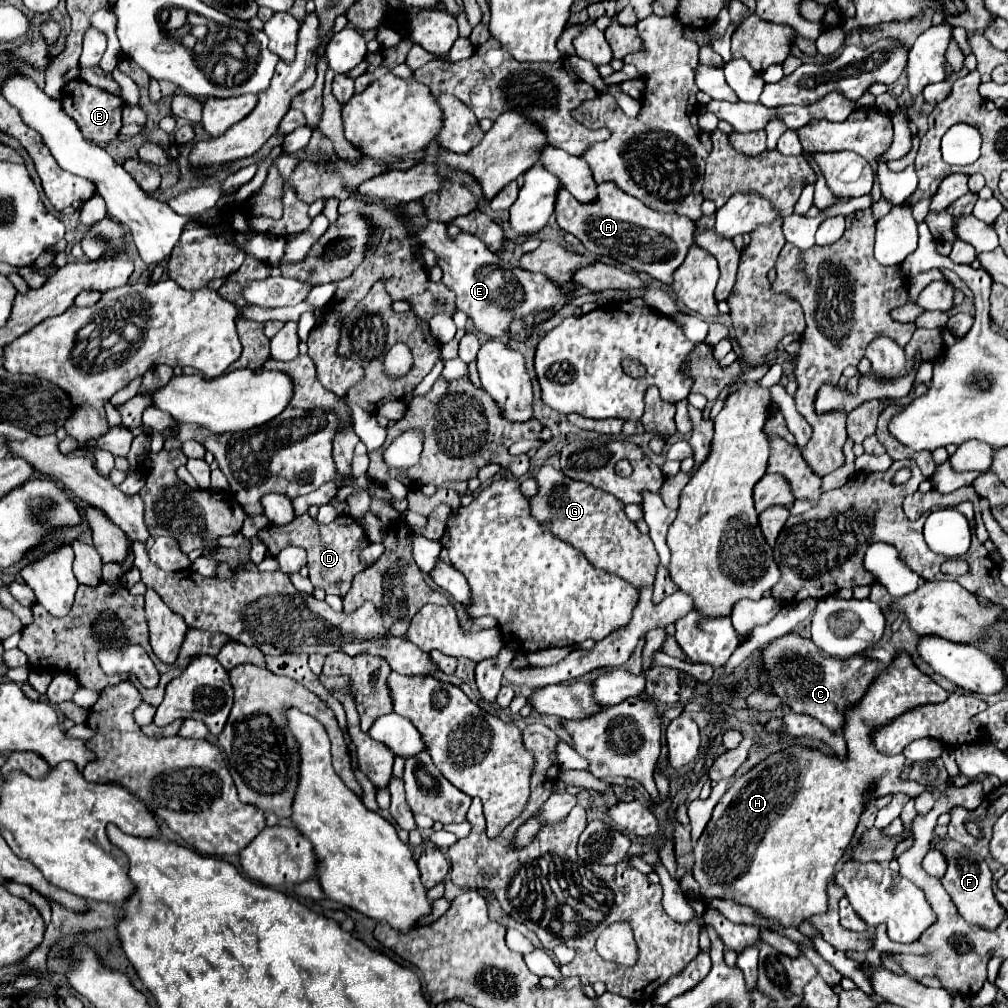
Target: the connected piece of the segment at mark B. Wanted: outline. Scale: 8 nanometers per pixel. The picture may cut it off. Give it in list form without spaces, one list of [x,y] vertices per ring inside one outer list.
[[[79,78],[77,80],[69,80],[65,86],[63,86],[63,110],[75,118],[81,134],[85,134],[87,140],[95,142],[95,144],[105,144],[105,142],[111,142],[117,138],[123,122],[121,122],[121,112],[123,112],[123,98],[119,96],[113,96],[101,88],[93,88],[89,86],[87,82],[81,82]]]

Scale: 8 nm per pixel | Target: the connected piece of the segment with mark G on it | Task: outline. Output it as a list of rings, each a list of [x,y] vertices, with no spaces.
[[[543,466],[537,472],[539,492],[531,498],[533,516],[549,526],[553,534],[581,550],[595,568],[609,570],[631,582],[635,588],[655,582],[659,558],[655,546],[647,534],[641,534],[637,526],[625,516],[623,502],[613,494],[603,492],[587,482],[577,482],[557,472],[553,466]]]

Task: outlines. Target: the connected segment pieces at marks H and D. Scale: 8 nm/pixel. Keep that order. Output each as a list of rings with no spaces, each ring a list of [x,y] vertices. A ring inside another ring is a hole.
[[[899,650],[895,652],[893,662],[875,678],[875,682],[871,682],[861,702],[857,702],[857,706],[845,708],[843,738],[847,742],[847,754],[843,760],[837,756],[823,754],[811,746],[791,744],[789,748],[767,756],[743,776],[737,776],[729,784],[725,796],[717,802],[705,832],[693,848],[693,878],[699,882],[701,896],[711,898],[711,892],[705,894],[705,890],[723,890],[721,898],[731,898],[743,906],[751,906],[759,914],[779,920],[783,926],[799,926],[805,918],[825,912],[825,886],[835,874],[835,866],[843,858],[859,824],[859,818],[867,808],[865,794],[869,794],[869,786],[877,790],[877,798],[897,792],[919,796],[921,792],[930,792],[933,789],[933,786],[919,786],[917,782],[901,782],[899,776],[903,766],[907,764],[907,758],[879,754],[879,750],[873,748],[871,730],[877,726],[885,726],[885,722],[891,722],[893,718],[917,706],[939,704],[947,698],[949,692],[943,690],[927,674],[923,674],[905,650]]]
[[[309,514],[295,518],[287,526],[269,524],[259,532],[259,540],[267,546],[271,556],[277,556],[289,544],[303,546],[307,550],[307,568],[311,584],[315,588],[323,588],[327,594],[337,594],[337,596],[345,596],[351,588],[353,576],[363,570],[363,564],[359,560],[359,550],[363,546],[357,546],[361,536],[363,530],[351,516],[339,516],[331,524],[319,526]]]

